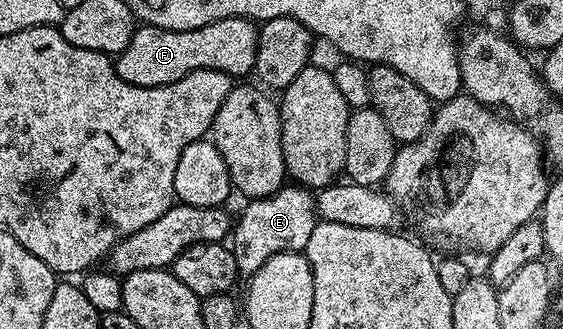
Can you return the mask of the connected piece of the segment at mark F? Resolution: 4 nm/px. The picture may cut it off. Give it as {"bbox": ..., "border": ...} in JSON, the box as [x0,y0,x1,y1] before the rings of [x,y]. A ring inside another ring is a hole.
{"bbox":[115,16,258,88],"border":[[[232,16],[211,22],[207,26],[199,26],[195,30],[167,30],[154,24],[142,23],[134,27],[131,42],[121,52],[116,53],[115,67],[123,82],[131,82],[131,86],[154,88],[171,82],[179,82],[188,72],[195,70],[219,70],[234,78],[245,78],[255,69],[257,57],[258,25],[245,16]]]}

